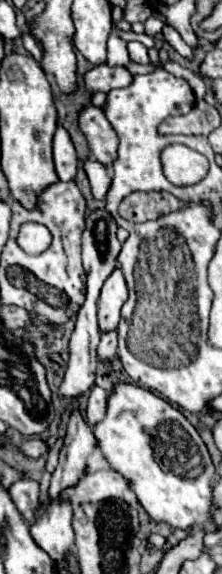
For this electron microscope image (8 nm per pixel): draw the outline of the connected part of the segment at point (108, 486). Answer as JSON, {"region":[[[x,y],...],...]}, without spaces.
{"region":[[[98,446],[91,453],[89,458],[94,458],[94,470],[87,469],[78,486],[64,490],[60,498],[68,498],[72,504],[102,502],[108,498],[122,498],[122,494],[130,488],[130,482],[110,468]]]}

